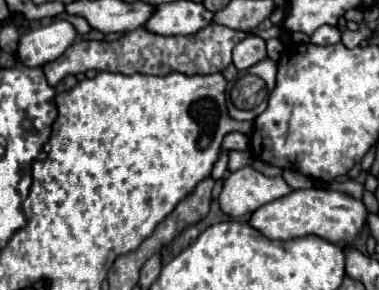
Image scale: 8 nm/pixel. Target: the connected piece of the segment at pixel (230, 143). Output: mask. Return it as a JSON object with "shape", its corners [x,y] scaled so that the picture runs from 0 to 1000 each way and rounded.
{"shape":[[[604,459],[588,486],[588,514],[599,514],[599,521],[615,521],[615,514],[657,521],[657,500],[662,500],[662,479],[641,459]]]}

